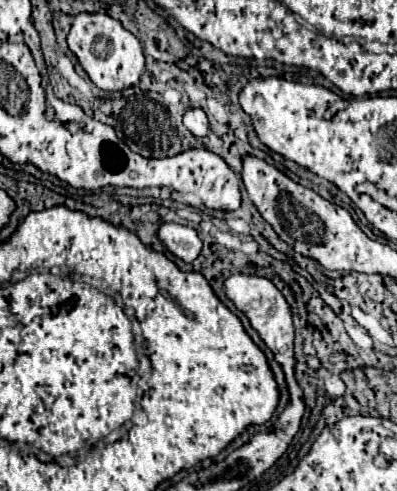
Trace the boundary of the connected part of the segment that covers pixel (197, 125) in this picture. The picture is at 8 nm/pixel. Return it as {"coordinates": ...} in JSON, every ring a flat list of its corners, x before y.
{"coordinates":[[197,108,197,110,189,110,189,112,183,116,183,124,185,124,185,128,187,128,193,136,197,136,197,138,205,138,205,136,211,134,209,120,207,120,205,112,199,110,199,108]]}

